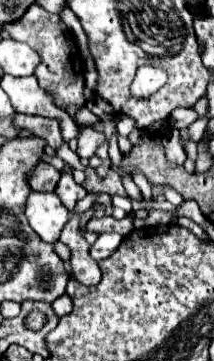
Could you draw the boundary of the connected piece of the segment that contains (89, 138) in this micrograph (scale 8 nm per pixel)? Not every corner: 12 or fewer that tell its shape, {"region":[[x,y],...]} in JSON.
{"region":[[78,124],[78,156],[92,158],[106,134]]}

